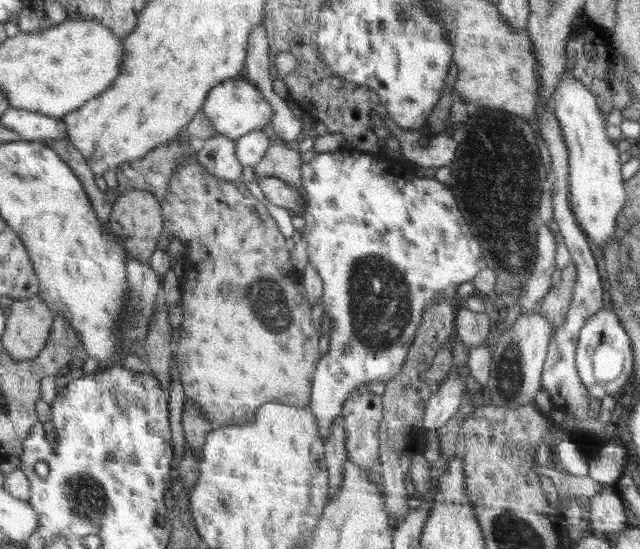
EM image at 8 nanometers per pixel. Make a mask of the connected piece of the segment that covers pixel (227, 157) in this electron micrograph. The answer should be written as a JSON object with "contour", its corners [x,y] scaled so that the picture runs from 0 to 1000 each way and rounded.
{"contour":[[[339,246],[322,255],[317,270],[306,279],[309,297],[333,321],[345,328],[372,328],[380,302],[369,286],[369,255]]]}

